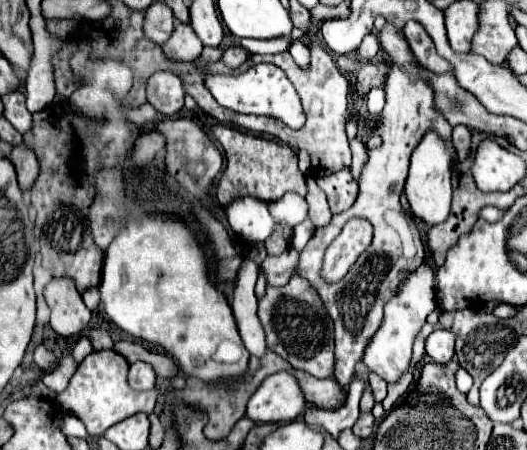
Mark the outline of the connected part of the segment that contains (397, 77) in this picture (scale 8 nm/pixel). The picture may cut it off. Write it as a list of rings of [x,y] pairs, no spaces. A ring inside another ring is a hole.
[[[390,20],[378,32],[380,46],[388,54],[390,72],[384,80],[386,106],[382,110],[382,120],[376,132],[382,138],[382,144],[368,152],[368,162],[358,180],[358,200],[346,212],[332,216],[332,222],[324,228],[316,228],[310,242],[304,246],[300,254],[298,274],[306,278],[320,294],[332,322],[334,322],[334,342],[336,342],[336,370],[334,376],[340,386],[348,386],[356,374],[358,364],[362,362],[362,352],[370,342],[370,336],[378,330],[384,316],[384,304],[398,294],[398,288],[408,278],[412,270],[424,264],[424,244],[414,228],[412,218],[404,212],[400,204],[400,194],[404,190],[404,182],[408,176],[410,154],[426,134],[426,130],[436,130],[444,140],[450,140],[452,126],[442,116],[442,112],[434,106],[434,90],[428,80],[420,76],[420,64],[414,60],[402,30],[396,30]],[[350,218],[366,218],[374,226],[374,240],[370,248],[358,258],[354,268],[336,284],[328,284],[322,278],[322,260],[326,248],[332,244],[336,234],[344,228]]]

